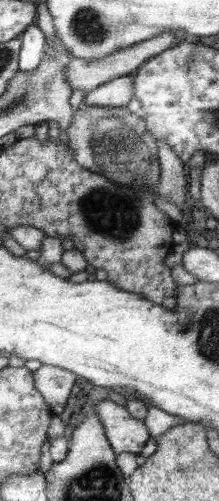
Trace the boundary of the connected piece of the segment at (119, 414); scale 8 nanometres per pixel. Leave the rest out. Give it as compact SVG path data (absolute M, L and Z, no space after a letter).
M102 401L95 409L95 415L100 417L101 424L105 426L110 445L119 453L134 453L139 455L142 447L146 445L148 427L142 420L134 419L124 407Z

